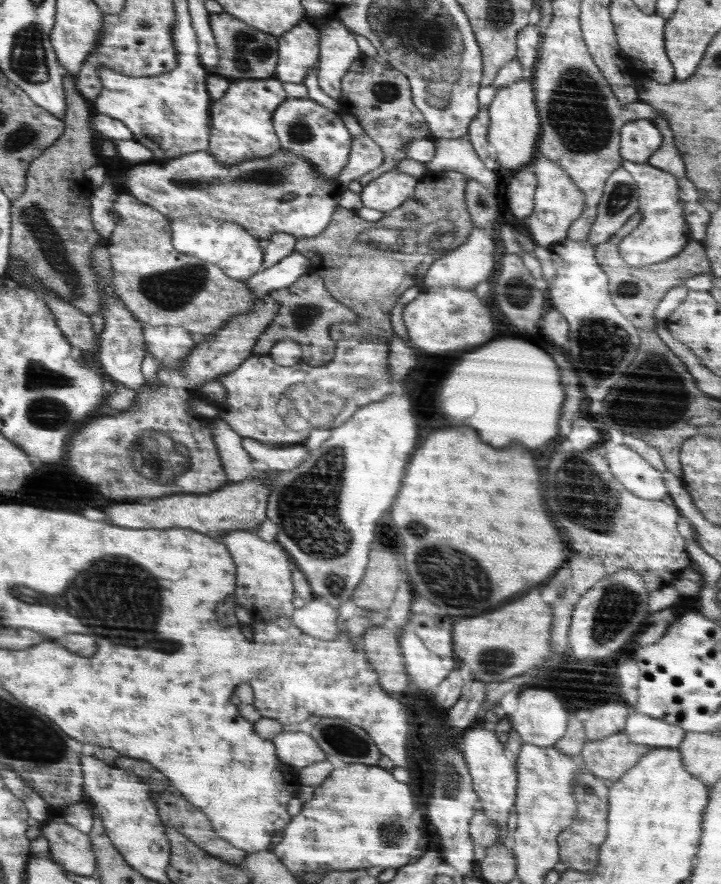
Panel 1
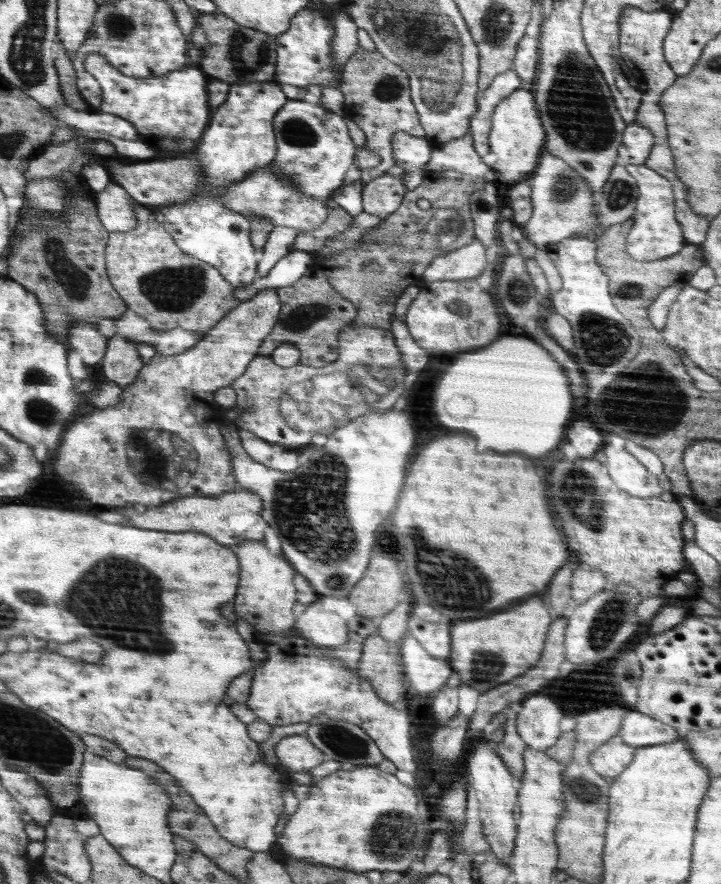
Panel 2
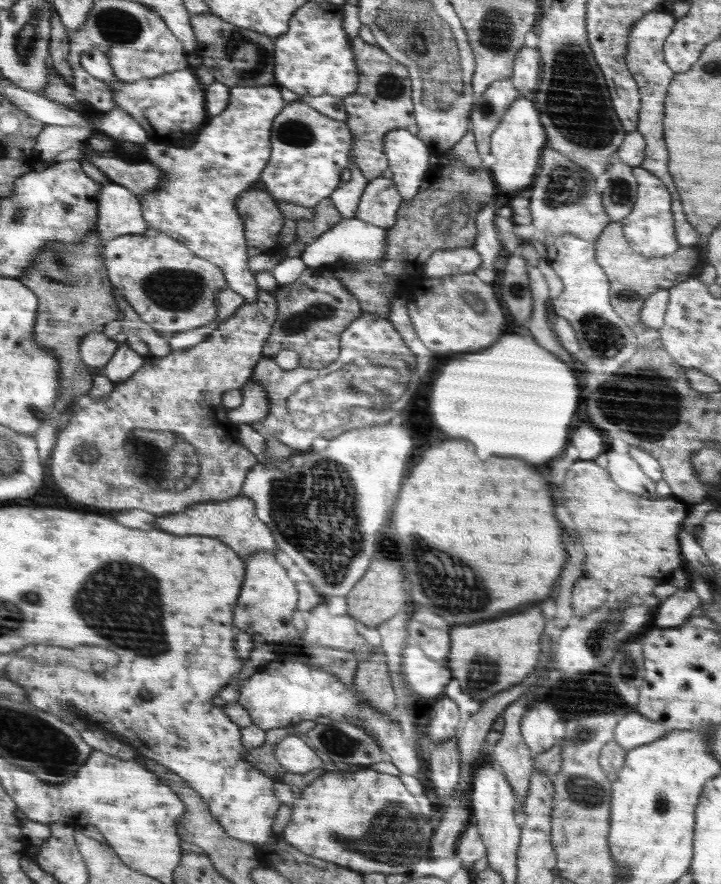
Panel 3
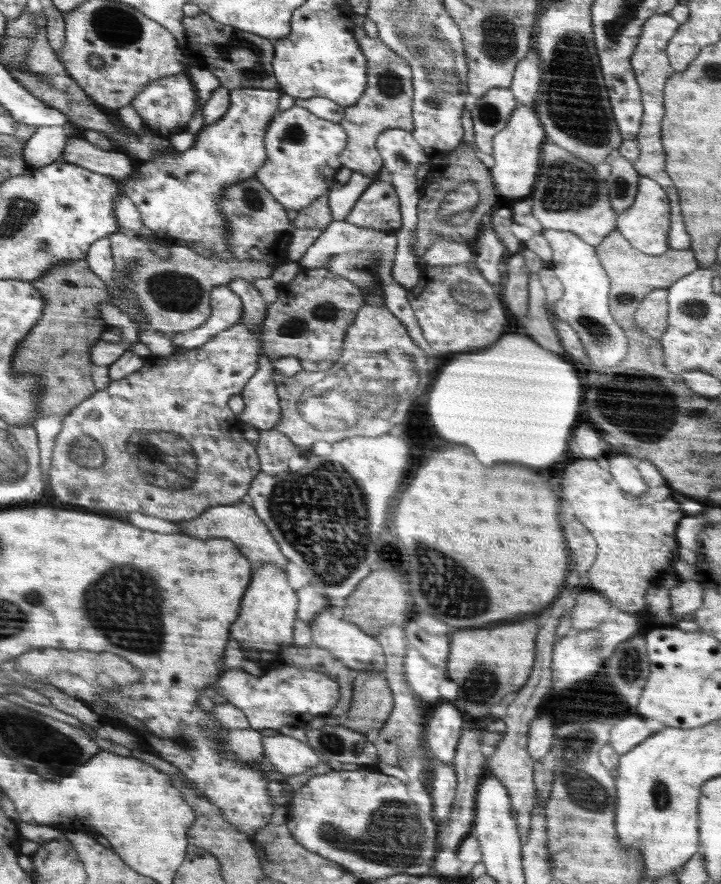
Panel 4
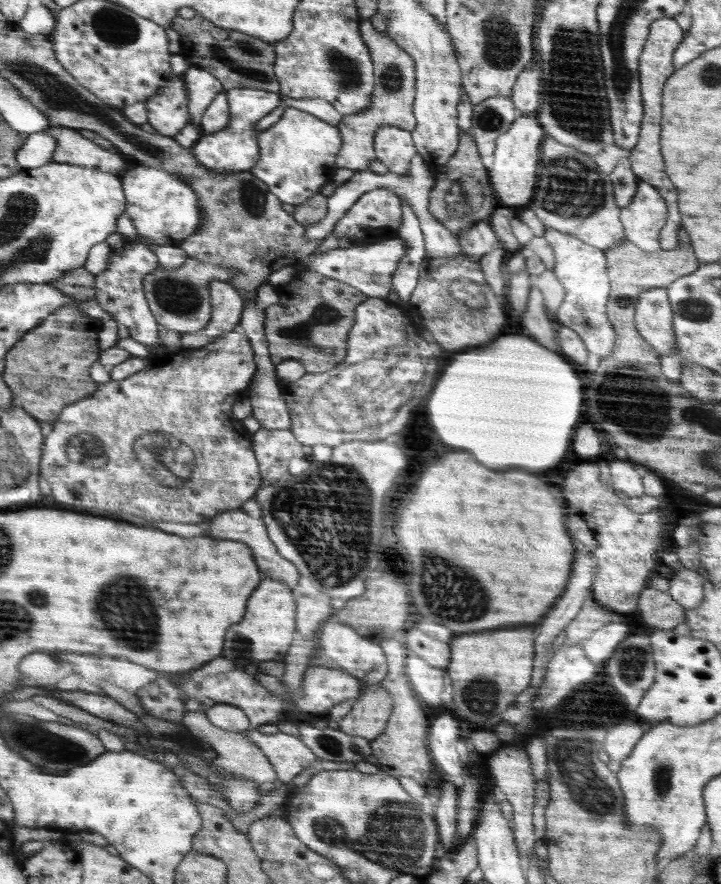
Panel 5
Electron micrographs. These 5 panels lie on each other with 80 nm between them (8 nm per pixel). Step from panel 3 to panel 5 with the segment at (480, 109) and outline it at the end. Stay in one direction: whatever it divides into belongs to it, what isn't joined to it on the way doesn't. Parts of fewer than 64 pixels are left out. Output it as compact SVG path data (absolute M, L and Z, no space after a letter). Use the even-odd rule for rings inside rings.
M493 96L474 105L470 134L481 156L492 156L498 136L520 115L510 97Z

